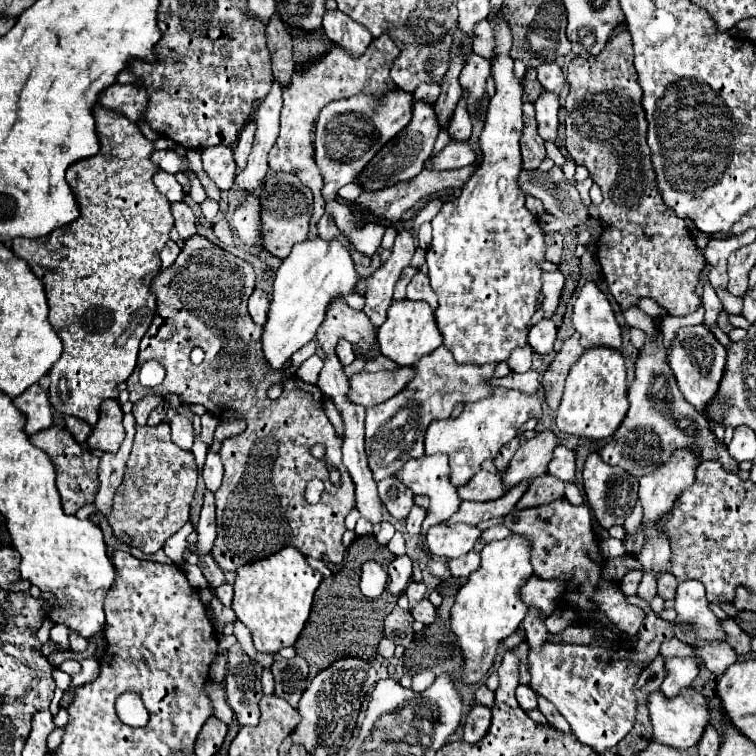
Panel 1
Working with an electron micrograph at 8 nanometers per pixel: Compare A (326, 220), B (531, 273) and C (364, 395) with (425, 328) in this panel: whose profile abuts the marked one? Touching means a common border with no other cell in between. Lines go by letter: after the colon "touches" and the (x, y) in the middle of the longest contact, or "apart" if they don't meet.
A: apart
B: touches (437, 327)
C: touches (406, 365)

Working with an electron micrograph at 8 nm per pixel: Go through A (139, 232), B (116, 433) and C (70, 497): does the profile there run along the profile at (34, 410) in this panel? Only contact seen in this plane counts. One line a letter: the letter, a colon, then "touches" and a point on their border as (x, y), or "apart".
A: touches (50, 402)
B: apart
C: touches (40, 430)

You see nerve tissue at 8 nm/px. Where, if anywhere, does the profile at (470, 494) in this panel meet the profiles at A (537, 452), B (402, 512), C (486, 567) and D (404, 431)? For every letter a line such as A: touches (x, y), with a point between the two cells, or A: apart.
A: touches (503, 482)
B: apart
C: apart
D: apart

